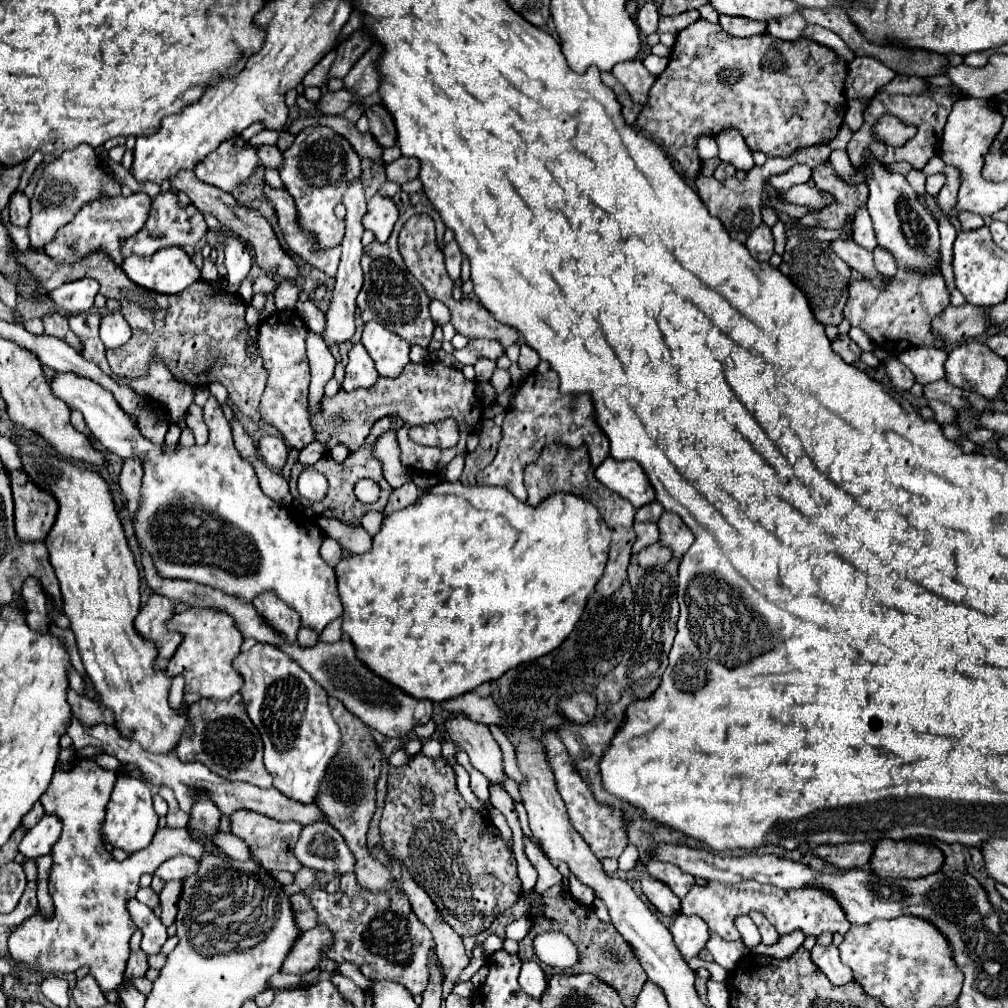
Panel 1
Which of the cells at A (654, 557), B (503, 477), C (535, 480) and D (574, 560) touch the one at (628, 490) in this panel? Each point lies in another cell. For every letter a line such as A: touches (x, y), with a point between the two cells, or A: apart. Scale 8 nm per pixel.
A: apart
B: touches (602, 462)
C: touches (612, 490)
D: apart

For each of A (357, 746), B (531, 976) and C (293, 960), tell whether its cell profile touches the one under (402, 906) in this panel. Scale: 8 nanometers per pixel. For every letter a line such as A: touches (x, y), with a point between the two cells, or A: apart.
A: touches (371, 889)
B: apart
C: touches (329, 934)

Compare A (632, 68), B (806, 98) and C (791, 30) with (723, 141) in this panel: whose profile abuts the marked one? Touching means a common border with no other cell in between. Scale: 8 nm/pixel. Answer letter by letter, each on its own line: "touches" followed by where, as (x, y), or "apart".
A: apart
B: touches (740, 135)
C: apart

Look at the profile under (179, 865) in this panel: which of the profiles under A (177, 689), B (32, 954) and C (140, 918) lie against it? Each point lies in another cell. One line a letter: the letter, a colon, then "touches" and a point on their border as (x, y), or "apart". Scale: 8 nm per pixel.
A: apart
B: touches (175, 855)
C: apart

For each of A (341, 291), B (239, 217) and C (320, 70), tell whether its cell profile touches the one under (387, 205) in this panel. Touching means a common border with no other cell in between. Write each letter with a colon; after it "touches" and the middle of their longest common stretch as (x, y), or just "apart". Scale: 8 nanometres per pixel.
A: touches (363, 215)
B: apart
C: apart

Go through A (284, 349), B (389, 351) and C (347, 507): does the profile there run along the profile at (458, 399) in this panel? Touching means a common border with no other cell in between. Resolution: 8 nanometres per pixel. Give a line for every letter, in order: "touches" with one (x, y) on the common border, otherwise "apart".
A: touches (311, 425)
B: touches (398, 374)
C: touches (375, 423)

